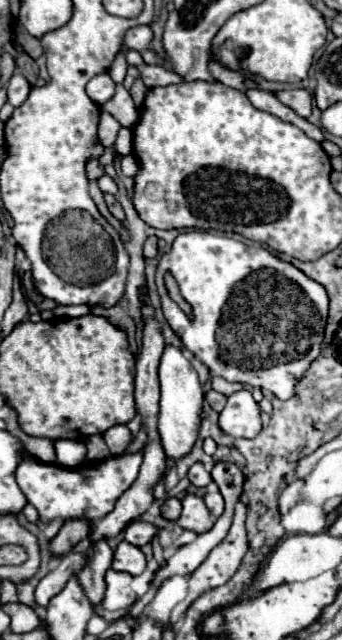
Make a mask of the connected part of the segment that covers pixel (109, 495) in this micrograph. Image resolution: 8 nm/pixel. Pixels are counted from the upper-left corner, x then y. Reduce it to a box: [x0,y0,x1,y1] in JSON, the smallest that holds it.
[17,454,143,524]

